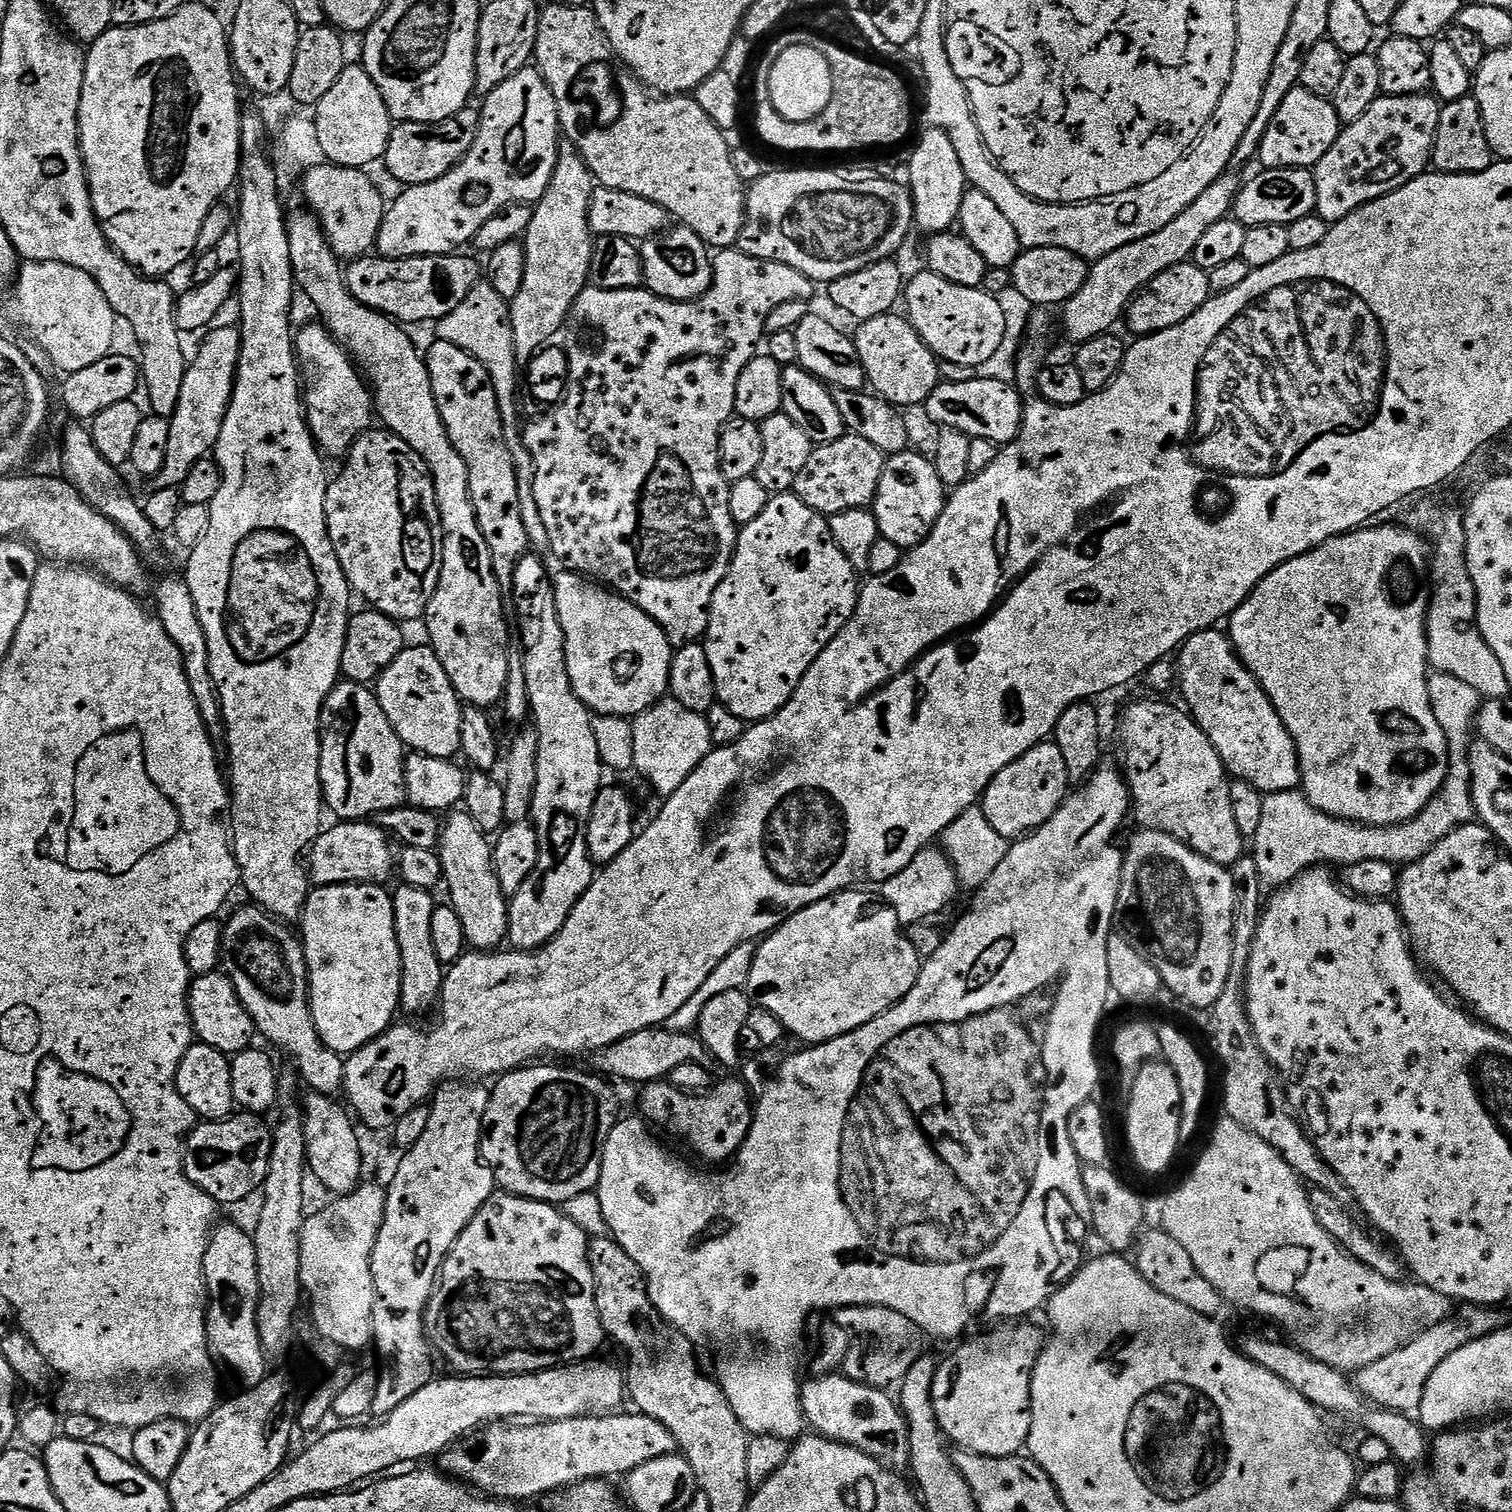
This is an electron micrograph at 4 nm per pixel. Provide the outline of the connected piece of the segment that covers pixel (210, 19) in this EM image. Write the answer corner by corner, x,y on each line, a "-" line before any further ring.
184,3
174,15
165,20
150,22
149,24
139,24
133,28
117,28
115,26
108,29
99,36
98,39
91,41
90,47
86,52
84,62
84,81
82,82
82,98
80,99
80,153
84,155
84,171
88,173
88,189
92,195
92,208
96,212
96,221
100,223
100,228
104,232
104,237
110,242
110,246
120,257
130,266
134,266
137,272
149,278
168,278
175,268
180,268
184,263
187,265
193,259
196,252
196,243
198,234
202,230
202,222
206,222
206,214
214,205
221,203
225,199
224,195
228,191
233,191
240,175
240,118
242,109
240,109
240,92
236,89
238,85
237,77
234,75
234,65
232,62
232,53
230,51
230,36
226,31
226,24
219,20
210,9
204,4

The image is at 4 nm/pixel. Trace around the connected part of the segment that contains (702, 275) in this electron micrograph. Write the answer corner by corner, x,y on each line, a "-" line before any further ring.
672,226
657,236
650,236
639,245
642,266
644,267
643,287
667,300
697,300
712,285
712,261
708,245
694,234
692,228

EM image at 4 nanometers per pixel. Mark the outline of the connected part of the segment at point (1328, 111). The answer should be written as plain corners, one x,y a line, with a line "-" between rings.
1297,87
1286,94
1282,106
1270,118
1266,134
1260,143
1258,160
1264,168
1306,168
1315,169
1316,164
1334,146
1340,136
1341,122
1331,99
1319,96
1310,90

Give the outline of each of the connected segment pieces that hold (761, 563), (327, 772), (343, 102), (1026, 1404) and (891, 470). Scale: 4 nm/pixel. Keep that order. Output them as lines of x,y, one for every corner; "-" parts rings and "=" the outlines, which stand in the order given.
792,492
773,495
768,501
766,510
762,510
762,514
758,514
758,518
754,518
754,522
745,524
739,529
736,549
732,551
732,561
728,567
728,573
726,578
722,578
718,590
714,590
714,598
708,611
708,630
702,637
702,643
706,650
706,658
710,658
710,670
714,674
717,701
723,704
726,710
730,710
730,714
738,714
738,718
742,718
745,722
765,720
778,710
782,710
782,706
786,706
786,702
790,702
790,698
796,687
802,682
806,670
810,670
816,661
823,657
826,646
843,630
848,619
854,614
862,587
861,581
858,582
856,579
858,579
857,570
850,562
850,558
846,558
846,554
842,554
842,550
838,550
838,542
834,542
834,538
830,534
830,526
826,517
820,512
810,510
810,506
806,506
806,502
799,500
=
340,682
324,704
320,742
320,790
323,803
340,822
364,822
377,812
394,810
405,803
404,762
406,745
390,726
375,691
363,683
=
349,63
338,74
338,82
330,86
326,98
314,106
314,121
318,141
327,163
343,168
367,169
367,164
383,161
386,146
394,127
391,114
386,110
382,90
374,86
374,78
359,63
=
1008,1322
1003,1326
996,1326
993,1332
984,1332
981,1336
976,1336
973,1340
965,1339
961,1348
956,1348
952,1356
939,1361
936,1377
932,1383
932,1401
934,1402
934,1414
940,1423
940,1431
957,1449
965,1452
973,1452
979,1456
1014,1456
1017,1455
1027,1445
1030,1434
1030,1422
1032,1421
1032,1371
1036,1365
1036,1359
1040,1357
1040,1350
1046,1343
1046,1336
1043,1336
1032,1322
=
912,451
893,452
885,459
876,499
870,505
871,511
876,513
880,535
902,550
918,547
930,535
946,503
946,487
942,478
938,478
938,470
932,465
931,459
925,453
923,456
920,452

